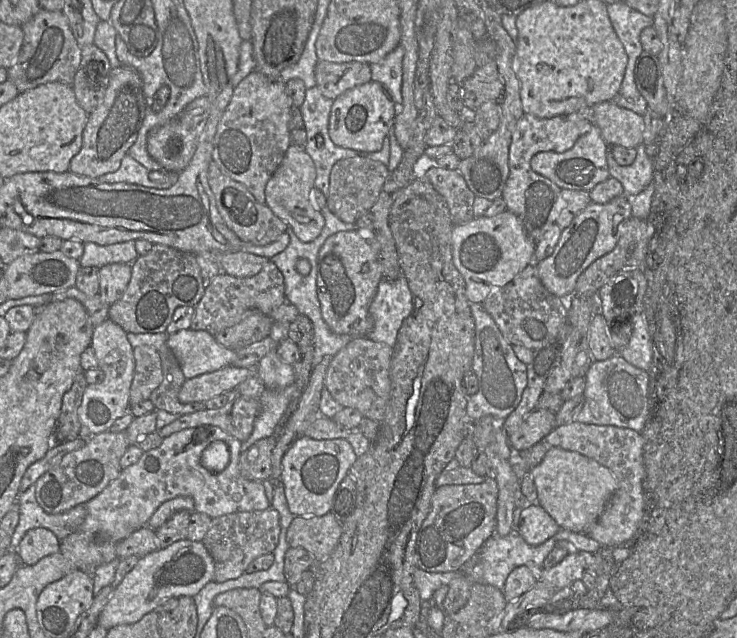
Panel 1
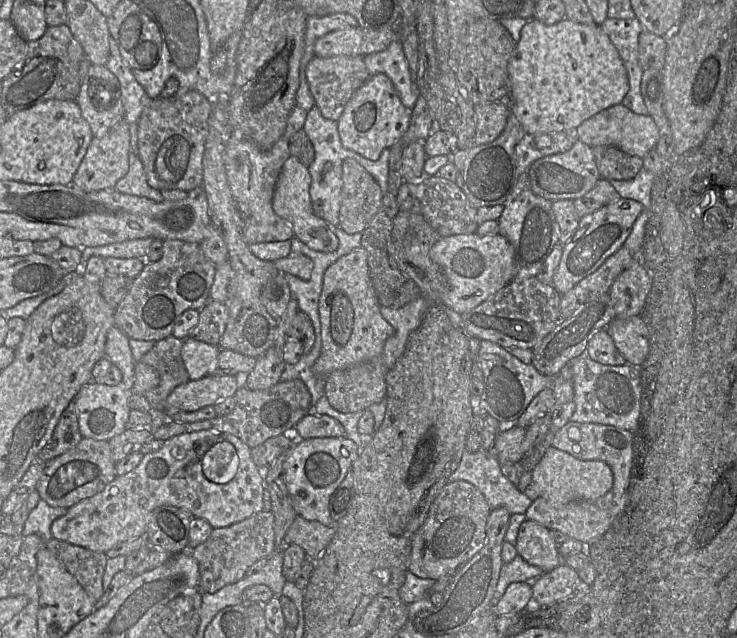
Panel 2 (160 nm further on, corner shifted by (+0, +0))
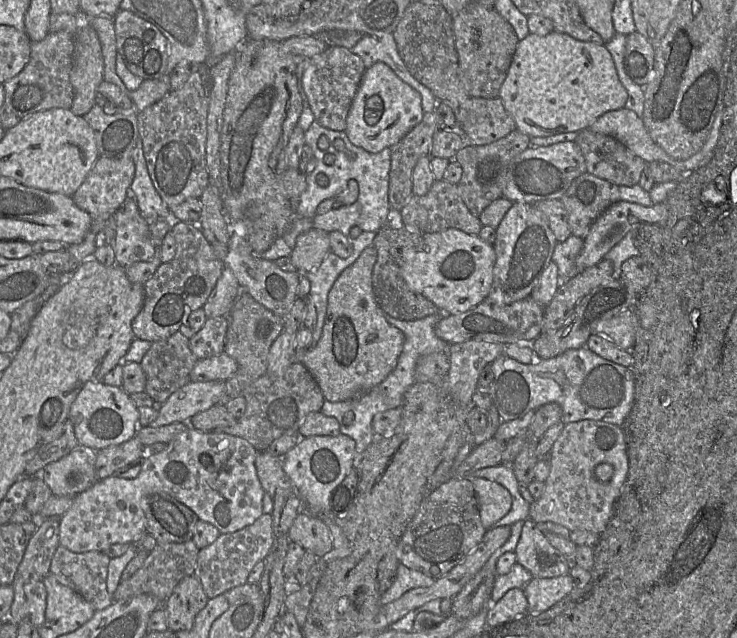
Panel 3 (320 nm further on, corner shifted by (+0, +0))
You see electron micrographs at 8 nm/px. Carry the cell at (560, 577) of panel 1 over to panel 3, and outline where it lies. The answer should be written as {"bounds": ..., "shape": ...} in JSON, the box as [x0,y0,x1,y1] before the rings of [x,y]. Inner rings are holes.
{"bounds":[524,574,574,615],"shape":[[[569,574],[551,578],[532,578],[524,588],[528,602],[527,614],[537,615],[548,610],[574,590]]]}

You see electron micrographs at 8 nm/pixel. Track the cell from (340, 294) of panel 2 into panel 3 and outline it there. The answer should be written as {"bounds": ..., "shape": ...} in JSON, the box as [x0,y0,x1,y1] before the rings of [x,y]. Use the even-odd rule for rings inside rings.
{"bounds":[296,247,404,402],"shape":[[[367,247],[337,278],[328,295],[322,336],[313,349],[296,356],[316,379],[324,398],[342,402],[358,397],[383,382],[396,366],[404,334],[387,323],[372,287],[377,250]]]}

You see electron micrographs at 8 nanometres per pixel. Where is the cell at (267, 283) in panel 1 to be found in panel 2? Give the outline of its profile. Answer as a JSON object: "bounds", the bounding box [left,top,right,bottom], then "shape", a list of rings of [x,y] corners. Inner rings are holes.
{"bounds":[190,300,228,346],"shape":[[[209,300],[199,311],[198,324],[192,329],[190,337],[219,346],[228,318],[226,303]]]}

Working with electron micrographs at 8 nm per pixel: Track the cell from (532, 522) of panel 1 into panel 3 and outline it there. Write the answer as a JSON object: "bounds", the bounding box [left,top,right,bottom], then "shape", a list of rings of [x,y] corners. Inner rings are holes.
{"bounds":[515,519,573,578],"shape":[[[532,519],[523,523],[515,554],[516,562],[527,569],[533,578],[567,575],[573,566],[571,560],[550,543]]]}

